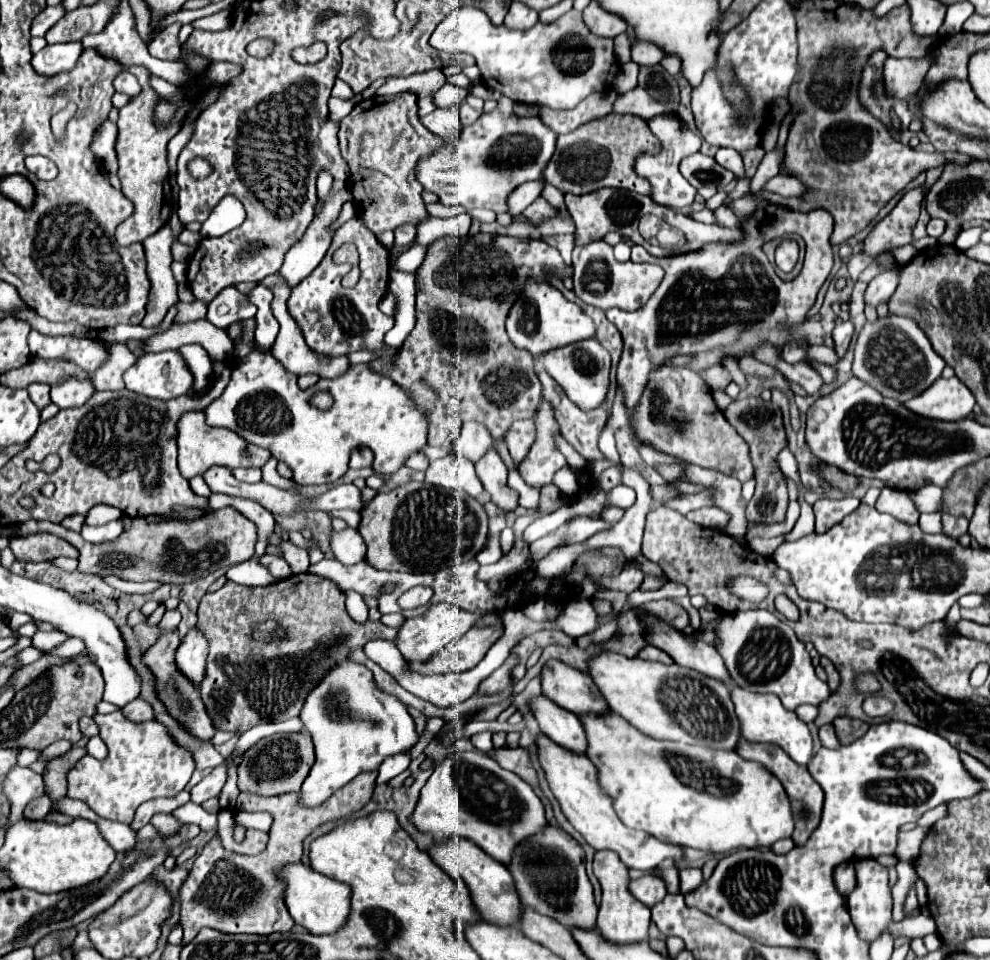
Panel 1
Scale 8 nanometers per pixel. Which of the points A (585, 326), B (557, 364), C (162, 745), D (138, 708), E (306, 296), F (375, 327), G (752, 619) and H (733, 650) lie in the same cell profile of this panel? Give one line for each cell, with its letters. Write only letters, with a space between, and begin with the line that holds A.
A
B
C
D
E F
G H

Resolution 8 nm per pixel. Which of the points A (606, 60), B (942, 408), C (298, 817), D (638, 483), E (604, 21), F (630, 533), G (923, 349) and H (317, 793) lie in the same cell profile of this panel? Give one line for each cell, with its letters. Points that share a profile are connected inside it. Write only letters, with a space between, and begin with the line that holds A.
A
B
C
D F
E
G
H

